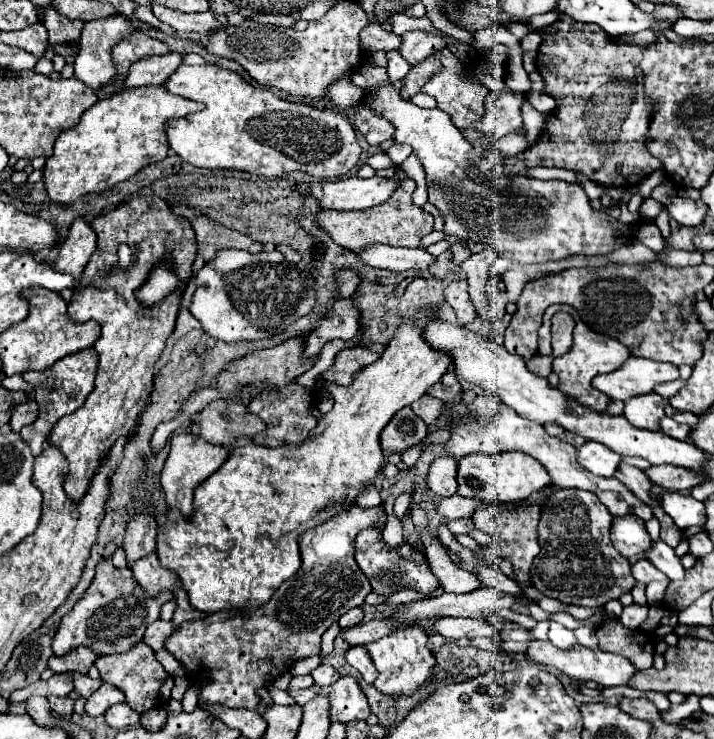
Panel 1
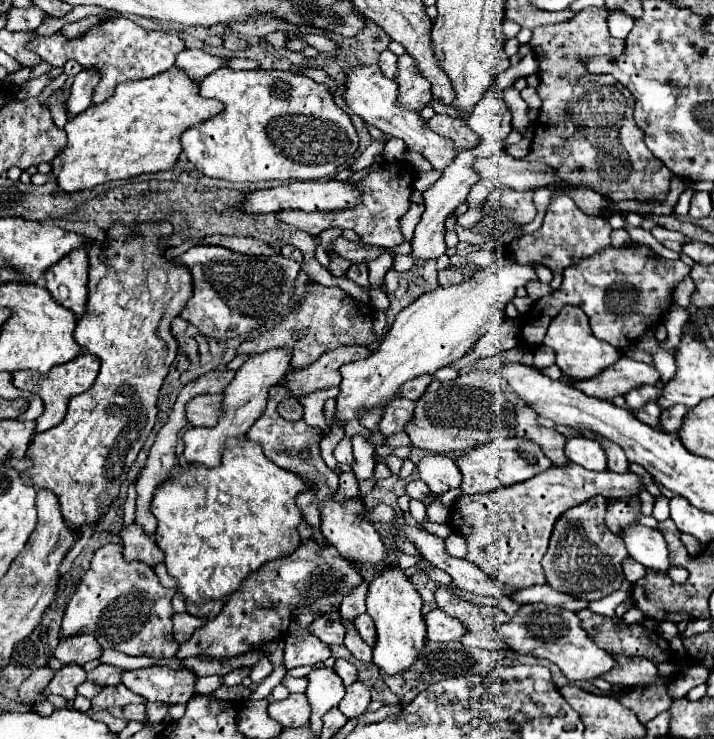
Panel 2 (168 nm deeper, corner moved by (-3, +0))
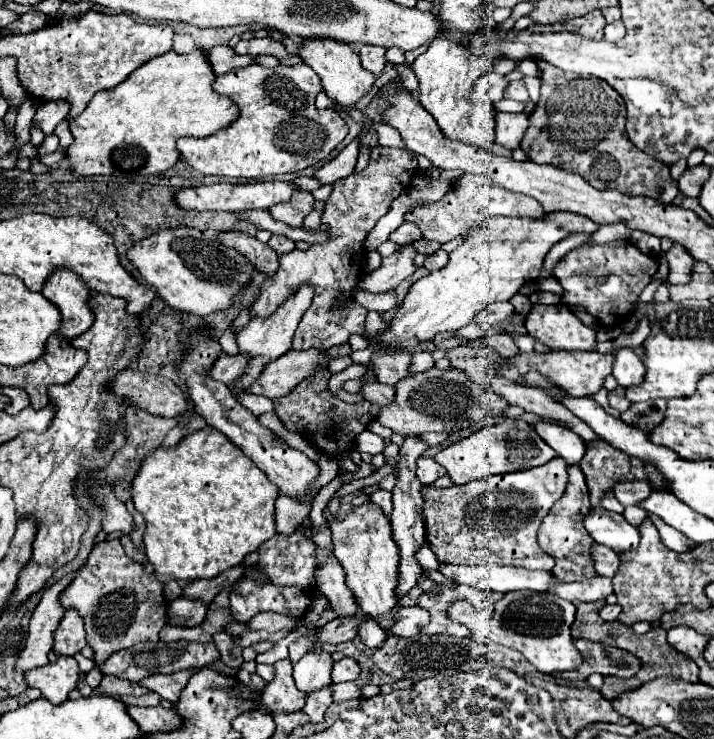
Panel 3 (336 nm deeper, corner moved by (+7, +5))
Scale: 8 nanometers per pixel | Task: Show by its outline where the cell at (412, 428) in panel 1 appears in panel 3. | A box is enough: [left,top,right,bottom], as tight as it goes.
[361,381,395,407]

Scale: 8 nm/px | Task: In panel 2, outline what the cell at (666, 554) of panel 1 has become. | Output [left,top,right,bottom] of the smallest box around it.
[621,522,669,572]

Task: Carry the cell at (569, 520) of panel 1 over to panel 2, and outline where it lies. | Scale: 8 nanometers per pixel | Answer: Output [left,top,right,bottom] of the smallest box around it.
[543,496,629,600]

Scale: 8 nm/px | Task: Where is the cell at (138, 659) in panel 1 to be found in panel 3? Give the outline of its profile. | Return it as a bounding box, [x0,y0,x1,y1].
[139,669,197,703]

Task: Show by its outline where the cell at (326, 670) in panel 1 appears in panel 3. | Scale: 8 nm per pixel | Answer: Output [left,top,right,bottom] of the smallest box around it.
[333,657,359,683]

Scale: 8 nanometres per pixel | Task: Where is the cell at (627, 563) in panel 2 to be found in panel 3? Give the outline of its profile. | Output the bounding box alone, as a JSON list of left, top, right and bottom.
[593,545,621,577]

